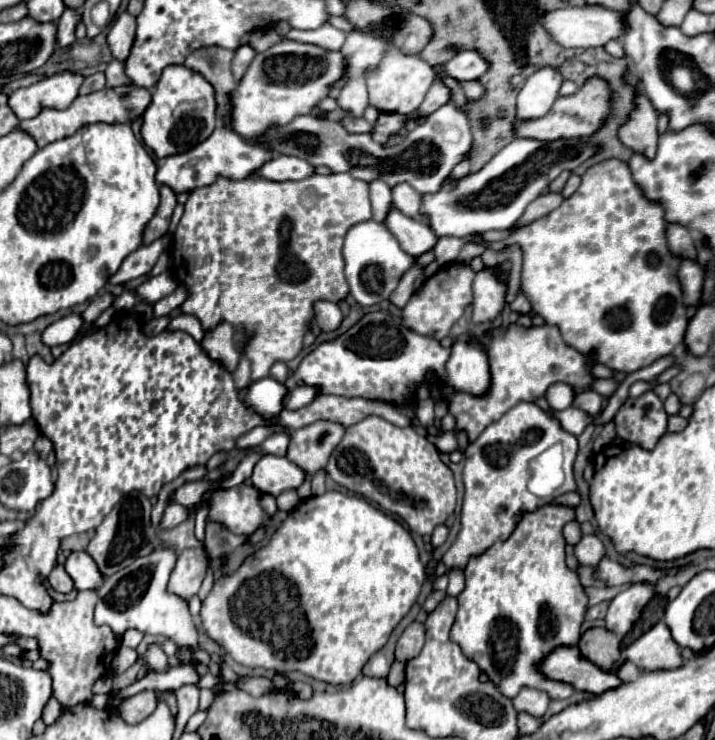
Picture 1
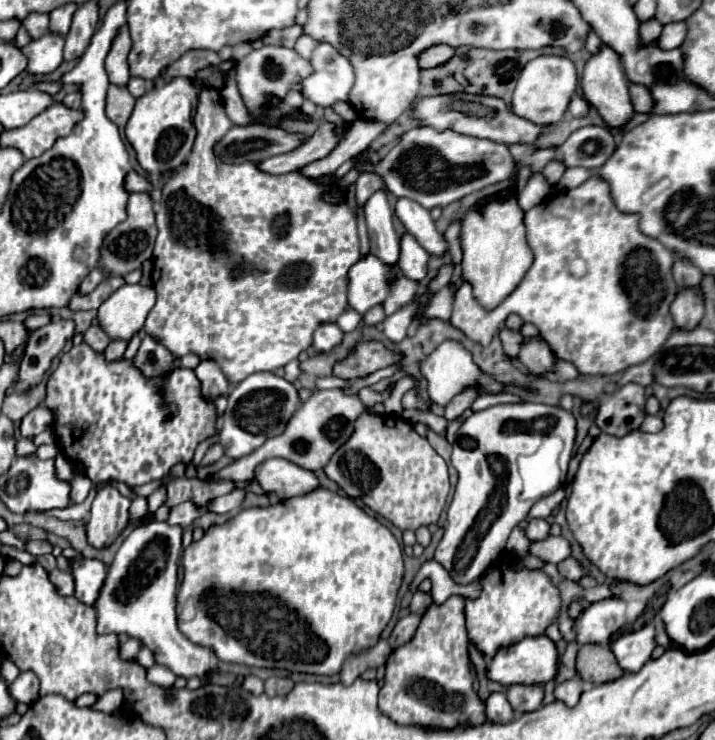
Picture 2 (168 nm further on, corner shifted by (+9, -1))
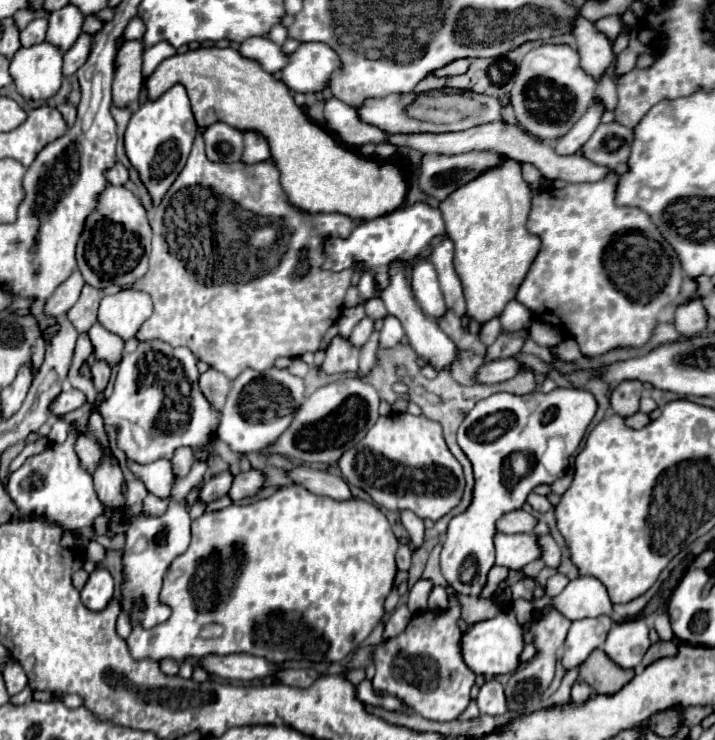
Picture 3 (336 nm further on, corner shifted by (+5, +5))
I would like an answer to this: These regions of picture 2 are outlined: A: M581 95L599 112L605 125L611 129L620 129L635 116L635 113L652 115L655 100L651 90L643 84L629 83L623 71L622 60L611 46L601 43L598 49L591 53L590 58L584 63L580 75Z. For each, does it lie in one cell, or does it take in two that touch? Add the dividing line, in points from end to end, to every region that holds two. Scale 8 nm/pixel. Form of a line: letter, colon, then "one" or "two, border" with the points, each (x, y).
A: two, border (629, 83), (628, 93), (634, 113)

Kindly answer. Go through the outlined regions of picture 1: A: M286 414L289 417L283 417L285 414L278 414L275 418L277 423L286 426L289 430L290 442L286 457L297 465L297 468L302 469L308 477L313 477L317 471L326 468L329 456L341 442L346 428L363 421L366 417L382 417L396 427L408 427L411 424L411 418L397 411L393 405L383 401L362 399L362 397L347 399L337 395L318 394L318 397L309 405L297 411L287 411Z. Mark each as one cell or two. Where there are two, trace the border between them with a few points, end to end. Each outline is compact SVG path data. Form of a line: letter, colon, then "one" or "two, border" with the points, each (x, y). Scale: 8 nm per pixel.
A: two, border (345, 428), (338, 422), (322, 419), (289, 432)

